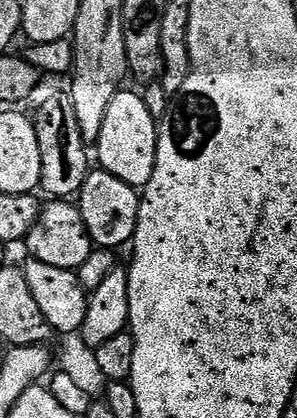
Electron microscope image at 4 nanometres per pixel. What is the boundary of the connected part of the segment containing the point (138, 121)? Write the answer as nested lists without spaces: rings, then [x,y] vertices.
[[[121,88],[106,108],[106,120],[102,120],[102,132],[94,143],[94,154],[100,157],[99,169],[118,176],[126,184],[142,188],[154,176],[156,149],[158,148],[158,120],[146,108],[143,93],[136,94],[129,88]]]

